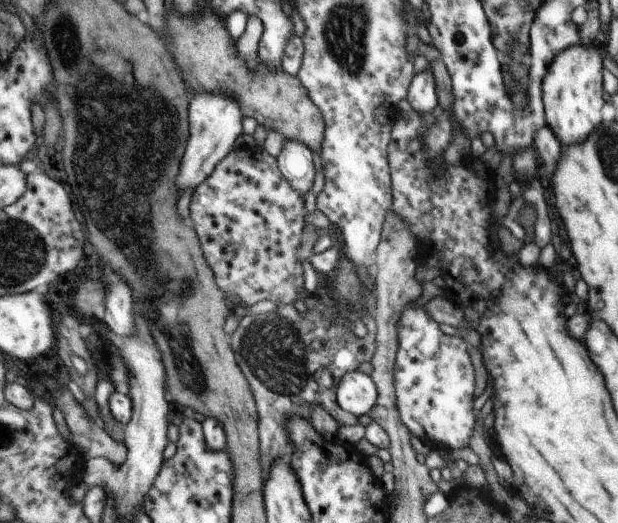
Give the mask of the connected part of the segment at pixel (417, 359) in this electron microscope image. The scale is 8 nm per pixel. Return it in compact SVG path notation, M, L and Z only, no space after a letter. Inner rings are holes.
M421 306L403 307L397 320L397 354L394 356L394 393L401 421L414 436L425 436L448 450L467 448L473 424L482 424L475 404L475 370L469 358L471 346L445 334Z

